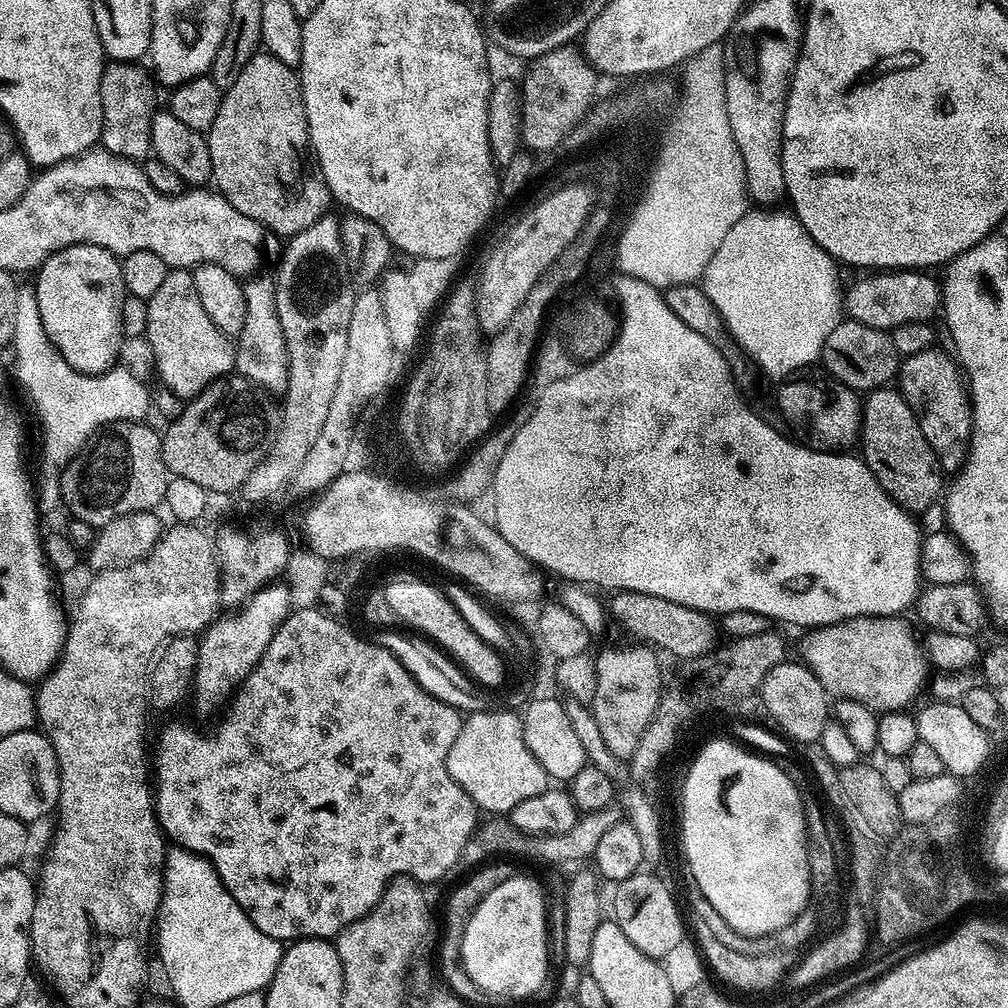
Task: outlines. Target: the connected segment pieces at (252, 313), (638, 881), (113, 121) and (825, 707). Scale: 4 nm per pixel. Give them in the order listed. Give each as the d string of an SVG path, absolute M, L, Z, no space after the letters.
M252 274L243 281L246 296L246 326L235 337L235 371L253 380L273 394L283 393L288 387L288 351L286 334L282 334L282 322L278 322L276 282L271 275Z
M639 870L632 876L617 883L616 897L612 900L612 912L616 924L646 954L651 960L663 961L674 946L686 939L686 922L680 917L680 908L676 905L676 900L672 897L672 892L668 889L668 884L664 880L659 880L652 872Z
M117 60L109 63L102 74L102 130L99 143L105 152L127 160L143 162L152 152L151 118L158 111L157 81L147 67L136 62Z
M785 662L774 666L774 670L770 670L770 674L766 674L766 678L761 682L759 695L765 710L772 715L772 720L777 725L772 724L789 741L797 740L800 746L819 741L822 730L830 722L830 694L807 663Z

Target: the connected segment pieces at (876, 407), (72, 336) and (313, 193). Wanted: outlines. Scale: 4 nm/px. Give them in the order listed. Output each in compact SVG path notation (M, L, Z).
M895 387L875 388L863 397L858 448L877 482L907 512L923 514L938 500L946 484L940 463L934 450L930 450L930 442L922 435L922 426L918 426L914 410L910 410L906 398Z
M75 244L66 246L41 264L34 276L36 293L38 294L38 311L42 314L42 326L46 326L46 334L50 342L74 366L74 370L86 374L107 372L117 363L120 356L120 344L125 343L122 330L122 302L126 295L124 279L120 269L120 260L112 253L102 250L98 246L89 244Z
M257 52L250 62L246 62L234 86L223 89L214 126L210 126L206 139L215 191L224 196L238 214L254 218L269 233L277 232L283 238L291 238L306 230L306 226L314 226L317 218L329 211L328 187L323 176L310 163L306 106L300 93L297 69L286 66L286 62L278 62L278 58L269 52Z

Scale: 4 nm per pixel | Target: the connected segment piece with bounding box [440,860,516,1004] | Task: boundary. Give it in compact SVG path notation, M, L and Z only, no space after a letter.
M498 860L481 865L472 876L458 885L450 894L446 910L444 912L444 930L446 936L440 946L440 972L441 981L455 996L463 998L467 1003L486 1004L491 1003L491 996L481 991L476 983L466 974L464 965L460 962L461 938L465 932L465 921L471 916L471 911L480 904L482 898L494 890L494 887L502 885L516 874L516 868L506 863L506 860Z

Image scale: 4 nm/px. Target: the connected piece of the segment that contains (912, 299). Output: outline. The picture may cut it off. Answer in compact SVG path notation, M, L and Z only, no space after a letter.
M876 270L864 274L861 280L845 287L842 292L842 312L847 319L862 322L862 326L891 330L898 326L906 326L906 322L932 322L942 312L942 284L935 275L924 270Z

